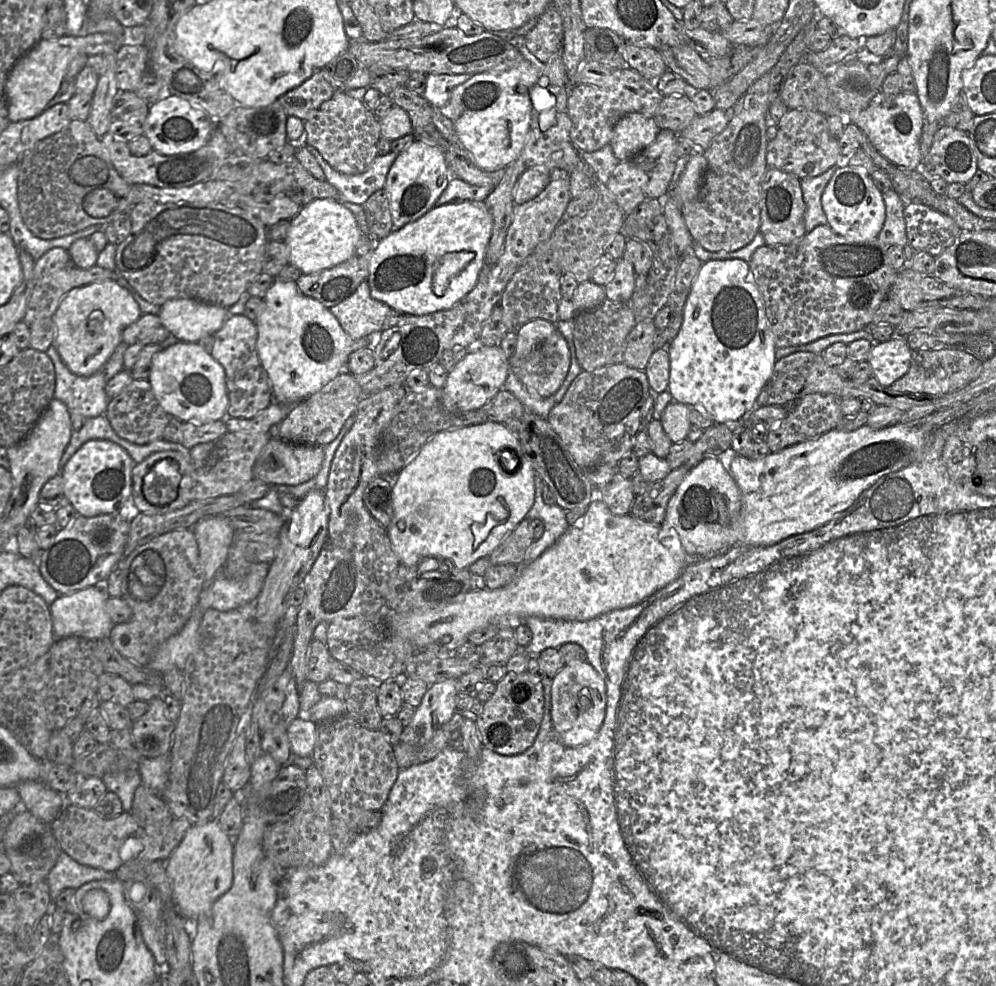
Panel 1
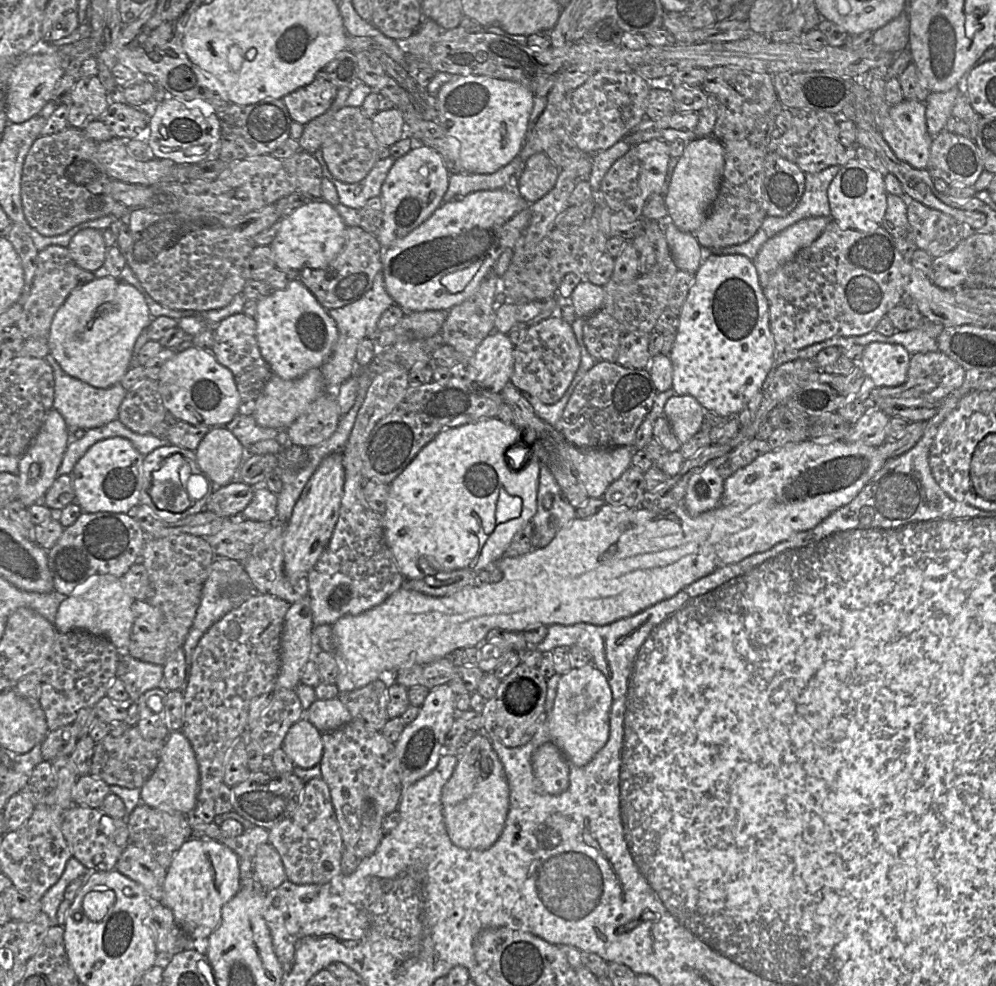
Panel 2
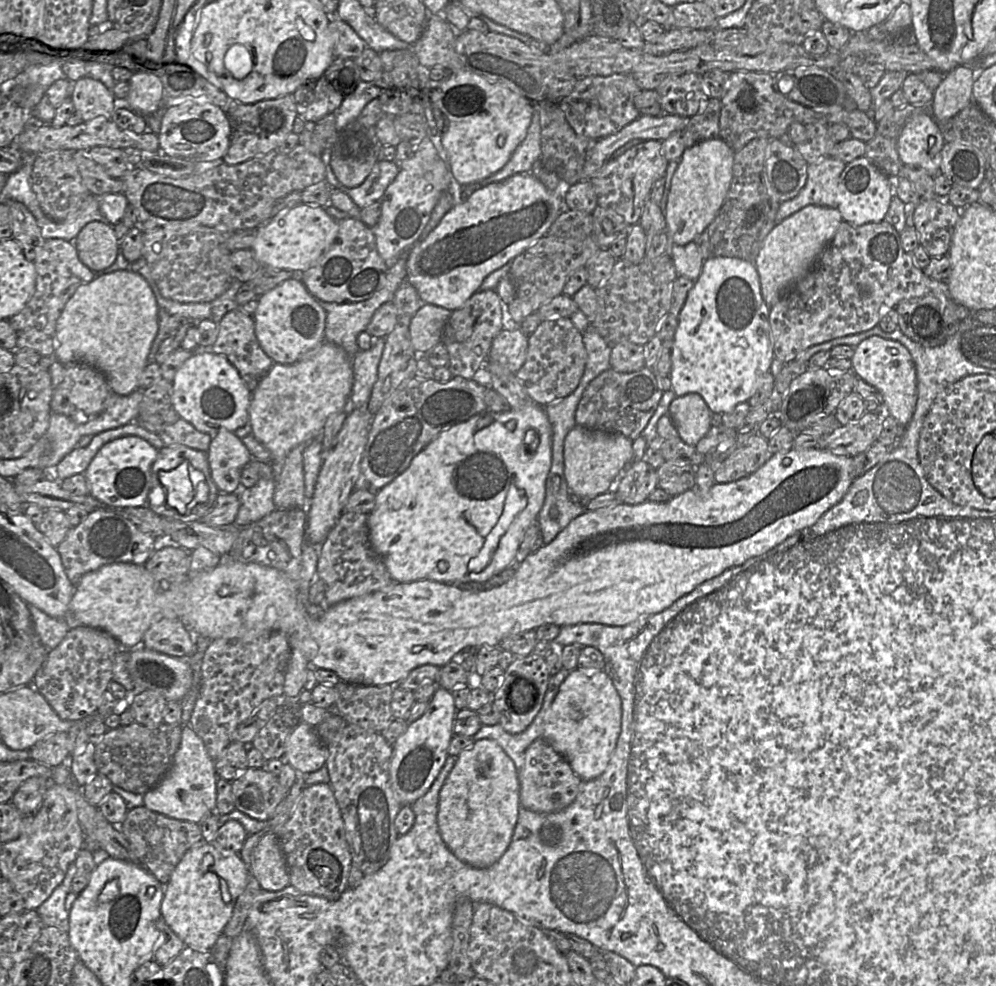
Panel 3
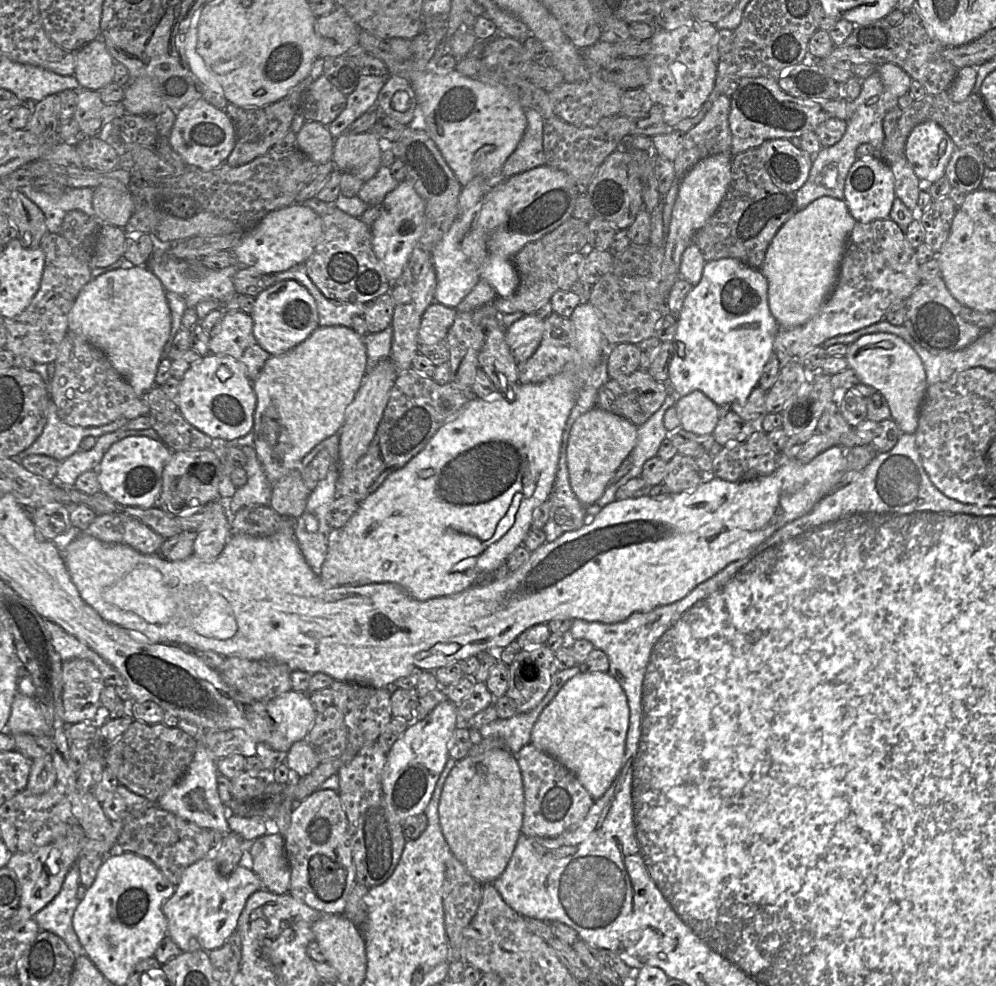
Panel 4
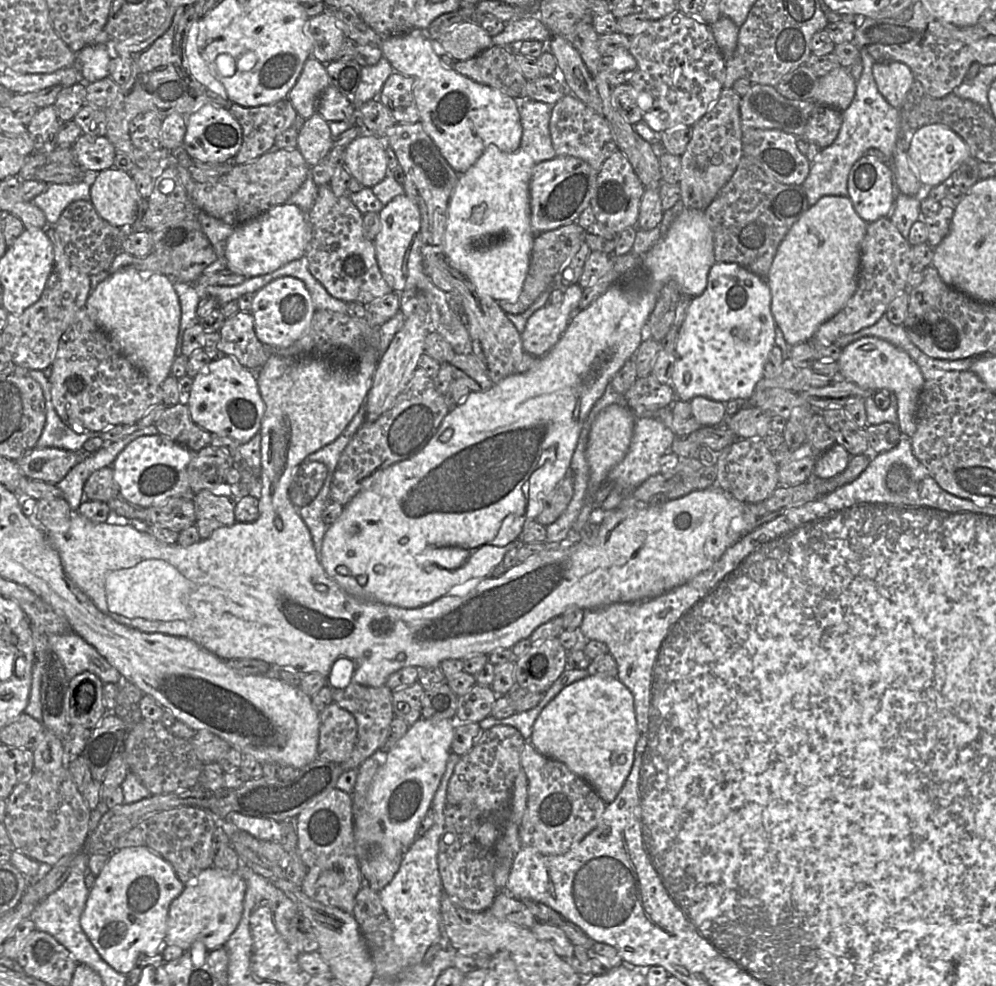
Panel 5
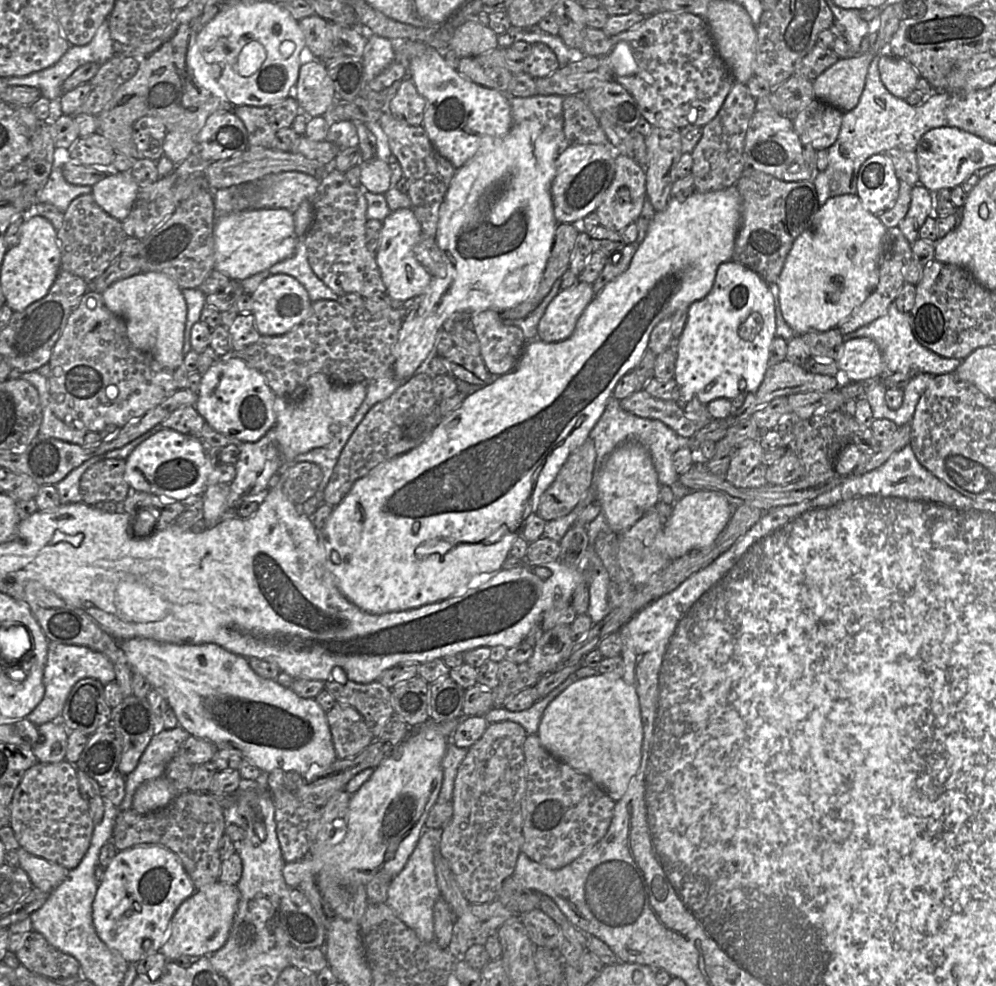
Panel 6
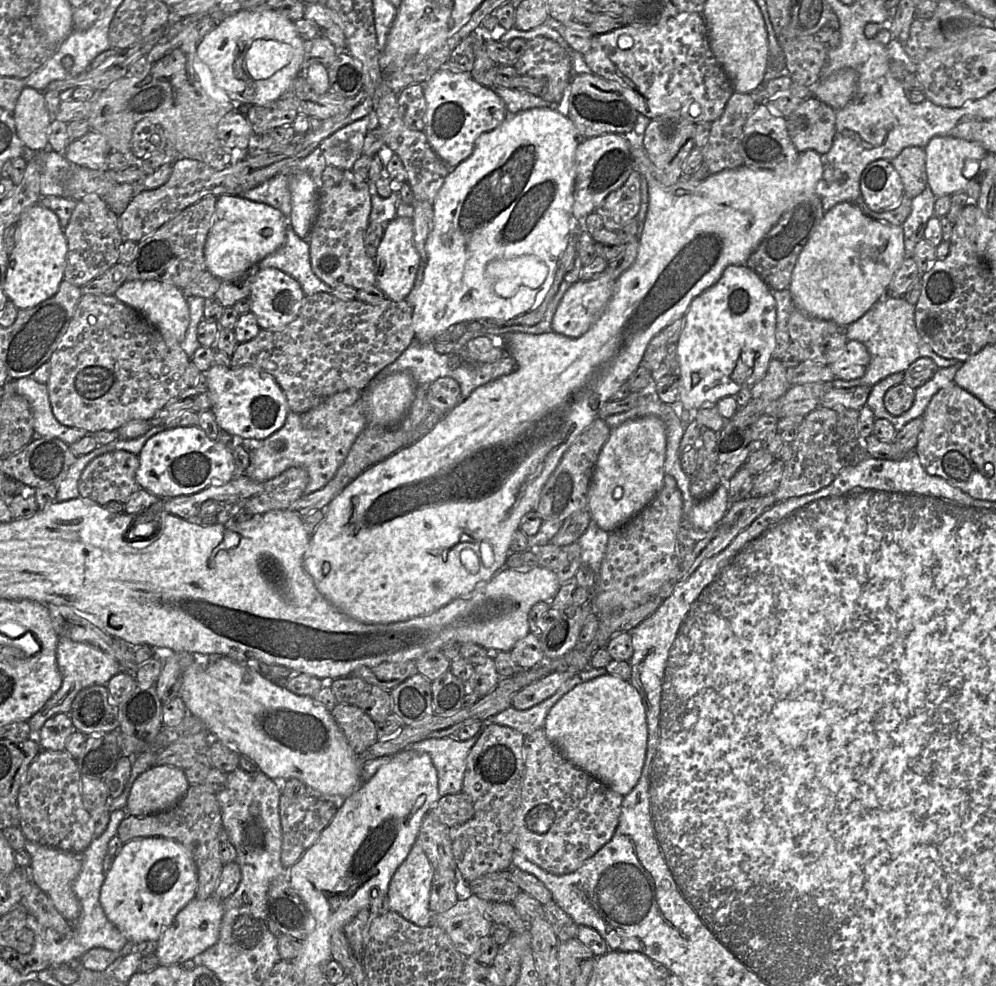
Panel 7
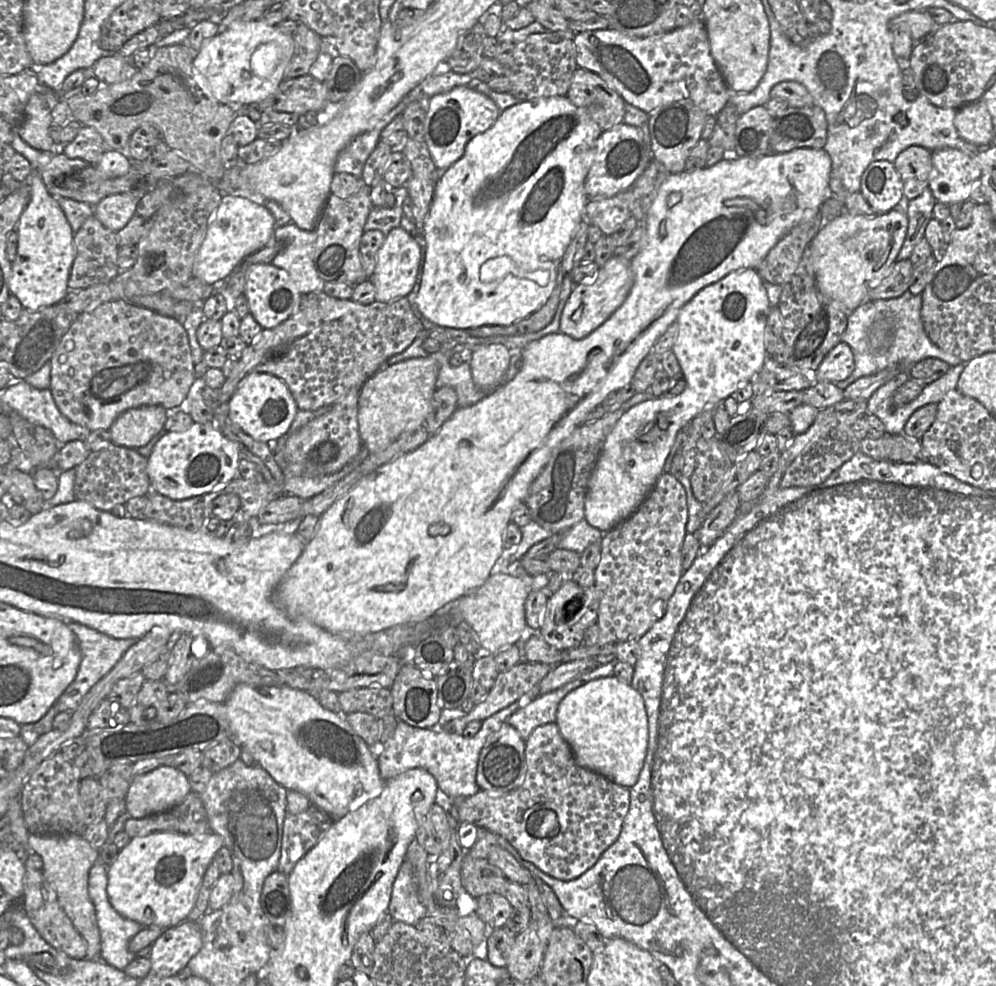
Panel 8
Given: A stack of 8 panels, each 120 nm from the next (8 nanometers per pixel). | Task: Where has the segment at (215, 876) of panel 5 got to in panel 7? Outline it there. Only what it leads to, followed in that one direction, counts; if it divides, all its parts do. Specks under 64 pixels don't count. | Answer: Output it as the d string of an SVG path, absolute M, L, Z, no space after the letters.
M214 896L204 900L194 898L178 912L157 941L155 954L160 966L180 965L203 953L218 941L223 917L222 901Z

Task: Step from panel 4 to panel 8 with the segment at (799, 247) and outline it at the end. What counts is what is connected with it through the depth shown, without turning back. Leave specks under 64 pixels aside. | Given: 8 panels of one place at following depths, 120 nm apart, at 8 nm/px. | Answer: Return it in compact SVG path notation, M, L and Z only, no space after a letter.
M895 209L884 214L865 216L844 211L824 225L813 238L810 249L818 291L854 311L870 301L870 292L889 275L905 240L906 213Z

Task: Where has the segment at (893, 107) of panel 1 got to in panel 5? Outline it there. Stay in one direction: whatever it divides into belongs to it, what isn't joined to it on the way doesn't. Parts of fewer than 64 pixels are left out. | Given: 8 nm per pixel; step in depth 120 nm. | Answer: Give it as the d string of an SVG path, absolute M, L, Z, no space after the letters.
M929 124L914 132L908 147L908 156L919 180L934 187L941 183L949 183L952 173L971 157L971 154L966 142L949 127L943 124Z

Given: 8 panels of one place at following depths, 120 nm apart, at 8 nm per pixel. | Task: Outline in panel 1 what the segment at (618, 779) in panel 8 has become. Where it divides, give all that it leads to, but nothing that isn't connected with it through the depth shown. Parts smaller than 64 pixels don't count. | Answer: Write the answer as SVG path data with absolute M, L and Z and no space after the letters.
M589 662L566 664L552 682L551 716L558 738L566 746L580 746L590 742L602 726L606 703L604 680Z

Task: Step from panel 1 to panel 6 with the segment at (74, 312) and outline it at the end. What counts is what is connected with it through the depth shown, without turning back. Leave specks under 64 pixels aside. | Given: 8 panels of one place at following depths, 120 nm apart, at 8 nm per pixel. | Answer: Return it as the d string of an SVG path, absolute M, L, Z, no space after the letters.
M141 272L114 282L102 297L106 307L125 320L128 339L135 348L150 354L170 371L182 365L187 304L172 278L160 272Z

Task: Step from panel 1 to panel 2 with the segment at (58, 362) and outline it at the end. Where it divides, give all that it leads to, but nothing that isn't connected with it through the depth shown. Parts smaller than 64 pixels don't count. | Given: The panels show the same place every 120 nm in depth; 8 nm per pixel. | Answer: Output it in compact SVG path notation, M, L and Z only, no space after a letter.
M51 353L46 355L45 360L52 367L54 374L53 408L64 418L69 435L73 435L79 429L97 428L117 419L119 407L127 394L120 383L109 388L97 388L64 372Z

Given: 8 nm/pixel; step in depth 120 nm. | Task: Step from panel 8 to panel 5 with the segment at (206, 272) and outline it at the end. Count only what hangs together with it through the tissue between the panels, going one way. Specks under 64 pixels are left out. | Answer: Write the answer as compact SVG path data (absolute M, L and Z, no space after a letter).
M294 204L275 205L261 215L234 226L225 245L227 269L246 278L271 273L306 254L311 239L307 214Z

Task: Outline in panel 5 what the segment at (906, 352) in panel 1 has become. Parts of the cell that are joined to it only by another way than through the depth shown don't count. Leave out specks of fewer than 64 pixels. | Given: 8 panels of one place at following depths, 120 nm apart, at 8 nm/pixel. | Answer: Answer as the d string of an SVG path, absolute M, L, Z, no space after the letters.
M864 337L842 349L838 364L838 373L843 375L845 381L865 390L887 390L893 393L897 400L898 427L902 437L911 438L915 434L920 394L925 379L918 365L906 352L880 338Z

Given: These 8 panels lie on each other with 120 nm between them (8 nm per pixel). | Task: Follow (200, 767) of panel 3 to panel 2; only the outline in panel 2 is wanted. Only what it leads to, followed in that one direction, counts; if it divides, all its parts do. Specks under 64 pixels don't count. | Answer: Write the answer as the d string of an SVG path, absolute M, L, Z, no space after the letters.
M180 730L171 731L154 773L140 789L141 803L151 808L186 815L196 805L198 789L199 767L193 748Z

